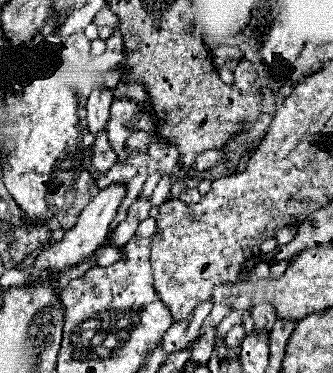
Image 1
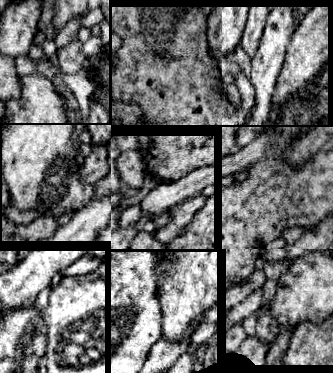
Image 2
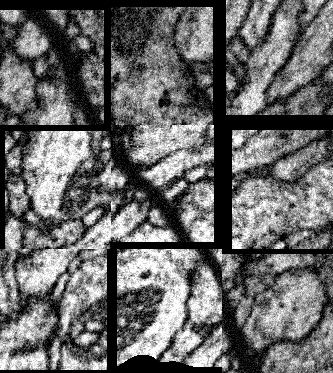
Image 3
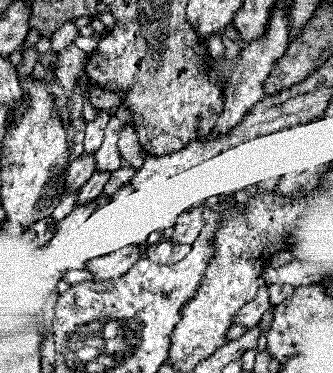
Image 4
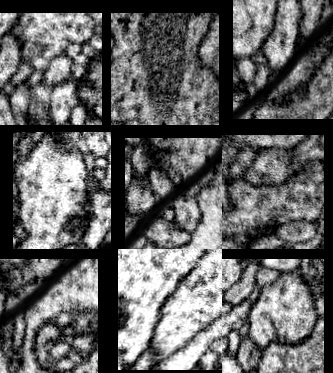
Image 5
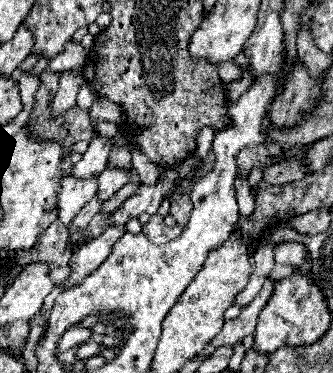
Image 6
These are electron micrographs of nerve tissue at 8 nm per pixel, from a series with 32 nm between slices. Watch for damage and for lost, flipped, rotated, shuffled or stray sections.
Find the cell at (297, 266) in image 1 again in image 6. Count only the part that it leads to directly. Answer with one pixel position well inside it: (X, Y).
(298, 314)

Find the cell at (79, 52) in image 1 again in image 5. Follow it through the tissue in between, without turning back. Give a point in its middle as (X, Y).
(64, 97)

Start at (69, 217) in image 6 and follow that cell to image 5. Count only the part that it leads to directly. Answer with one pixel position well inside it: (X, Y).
(105, 206)

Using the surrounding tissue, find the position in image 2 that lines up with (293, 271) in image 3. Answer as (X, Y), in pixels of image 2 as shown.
(308, 257)

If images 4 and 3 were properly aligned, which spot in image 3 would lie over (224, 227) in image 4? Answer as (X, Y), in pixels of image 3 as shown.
(193, 210)

